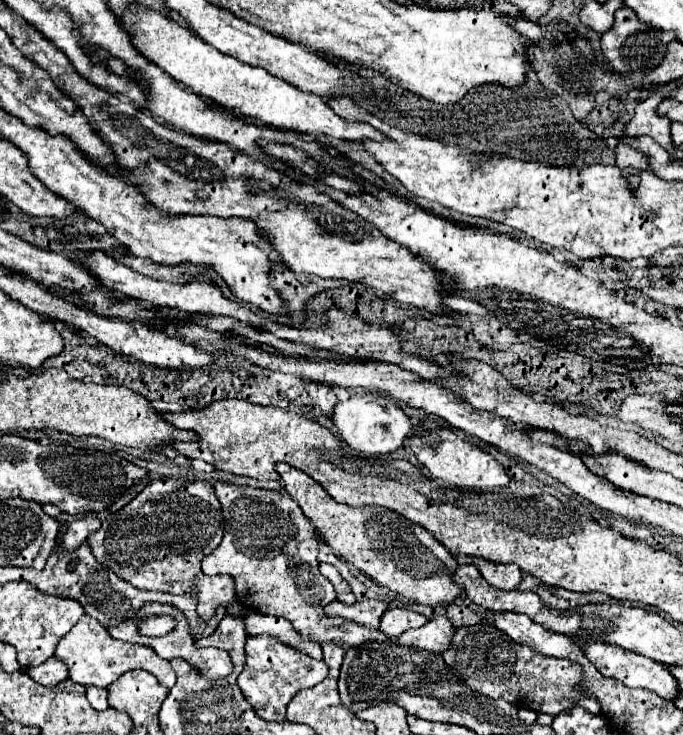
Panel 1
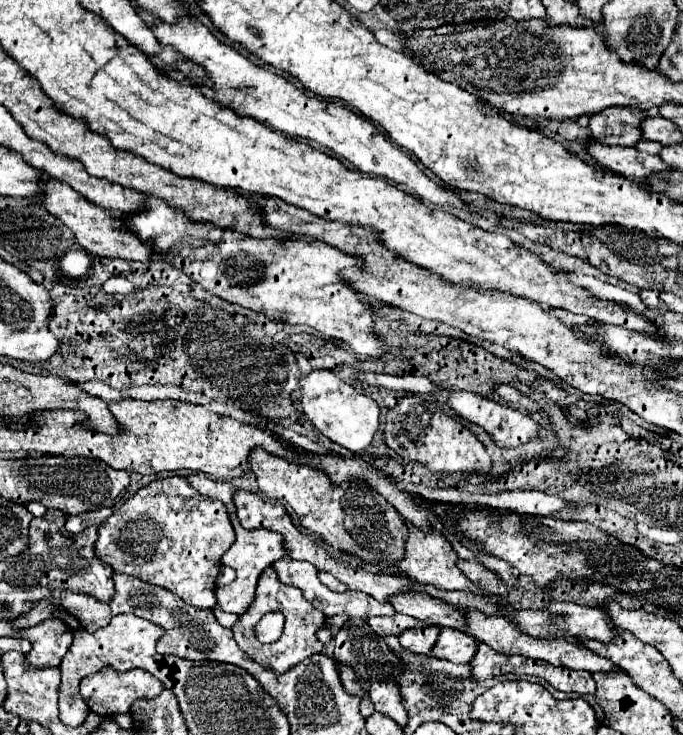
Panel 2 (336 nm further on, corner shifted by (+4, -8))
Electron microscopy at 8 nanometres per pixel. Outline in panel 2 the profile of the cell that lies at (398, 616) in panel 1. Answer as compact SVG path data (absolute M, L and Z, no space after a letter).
M429 625L423 629L405 629L399 635L399 643L411 653L429 655L437 641L437 635L439 635L439 627L435 627L435 625Z

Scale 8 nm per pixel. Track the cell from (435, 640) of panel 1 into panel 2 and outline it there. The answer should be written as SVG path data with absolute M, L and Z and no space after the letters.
M443 627L439 633L439 639L435 643L435 649L429 655L451 661L451 663L469 663L471 657L475 655L475 651L477 651L475 637L471 637L459 629Z

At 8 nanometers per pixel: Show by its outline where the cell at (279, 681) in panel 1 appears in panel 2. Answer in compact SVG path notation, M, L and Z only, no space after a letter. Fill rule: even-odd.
M273 567L265 569L259 577L259 583L257 583L257 595L255 595L255 601L253 605L249 607L249 611L245 615L239 617L239 621L233 625L233 637L237 641L237 645L253 659L257 661L259 665L267 665L275 675L281 675L285 673L287 669L291 669L293 665L297 665L299 661L307 659L309 655L313 653L319 653L323 649L323 643L317 641L315 637L315 631L319 627L323 627L327 621L327 617L313 609L311 603L307 603L303 599L303 593L297 589L297 587L291 587L291 585L283 585L279 579L277 579L277 573ZM259 597L265 597L265 603L261 603L259 607ZM267 611L281 611L285 615L285 631L283 635L271 643L271 645L263 645L257 637L255 637L255 625L257 625L257 613L267 613Z

